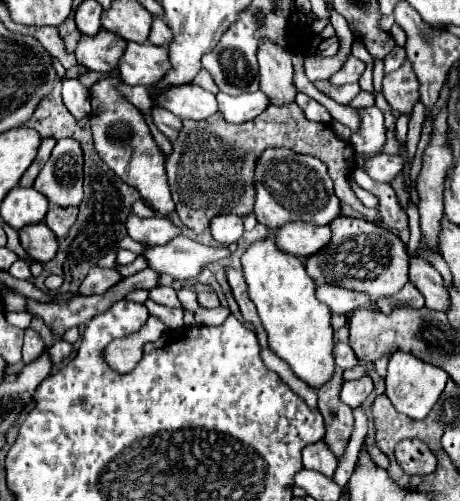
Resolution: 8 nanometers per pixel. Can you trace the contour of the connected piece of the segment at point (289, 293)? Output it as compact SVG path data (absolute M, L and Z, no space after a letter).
M270 232L264 240L250 244L242 254L242 270L250 300L256 304L258 316L268 334L270 350L286 360L294 374L312 388L328 382L334 374L332 316L330 308L318 302L316 282L306 274L306 264L298 256L278 250L276 236Z

